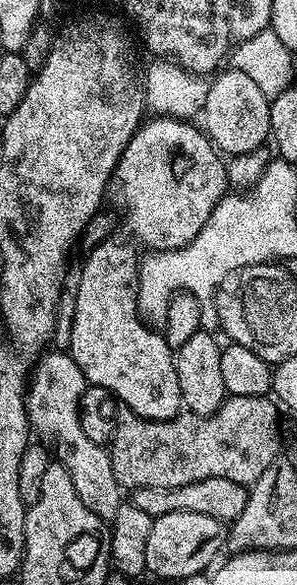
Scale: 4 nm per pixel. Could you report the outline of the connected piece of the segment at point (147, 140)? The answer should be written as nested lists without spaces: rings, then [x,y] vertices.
[[[172,116],[149,119],[138,128],[131,142],[127,142],[119,158],[111,181],[111,200],[113,196],[112,203],[124,213],[123,232],[145,250],[166,252],[187,246],[200,237],[207,218],[211,218],[215,206],[227,195],[229,174],[222,153],[198,125],[196,128],[189,120],[175,120]]]

